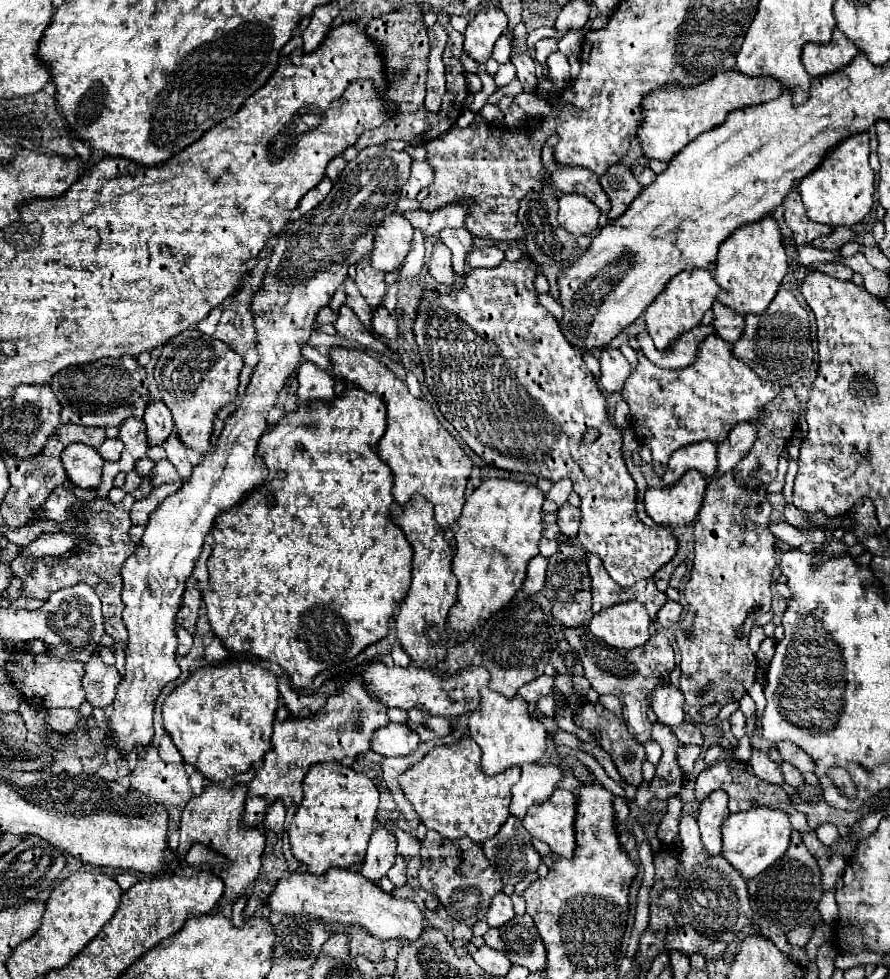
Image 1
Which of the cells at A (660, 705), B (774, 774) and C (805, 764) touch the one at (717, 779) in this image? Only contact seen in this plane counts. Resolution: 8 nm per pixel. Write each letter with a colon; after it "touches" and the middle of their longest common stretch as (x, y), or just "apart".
A: apart
B: touches (760, 777)
C: apart

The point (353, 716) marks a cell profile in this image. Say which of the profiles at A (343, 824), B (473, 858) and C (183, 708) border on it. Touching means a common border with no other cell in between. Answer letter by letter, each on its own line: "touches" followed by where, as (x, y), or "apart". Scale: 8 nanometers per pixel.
A: touches (307, 772)
B: apart
C: touches (271, 745)

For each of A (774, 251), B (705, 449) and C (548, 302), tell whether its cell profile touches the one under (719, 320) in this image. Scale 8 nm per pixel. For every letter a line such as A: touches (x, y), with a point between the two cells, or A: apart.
A: touches (730, 307)
B: apart
C: apart

